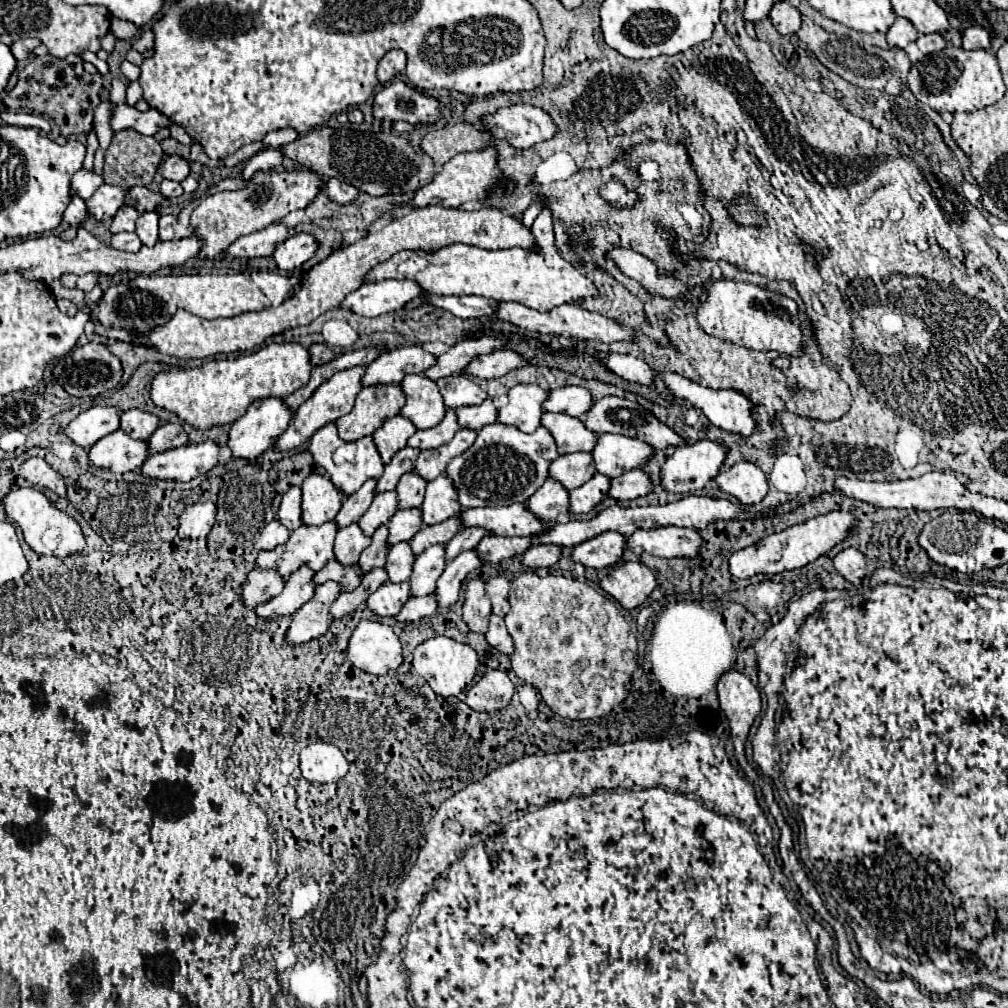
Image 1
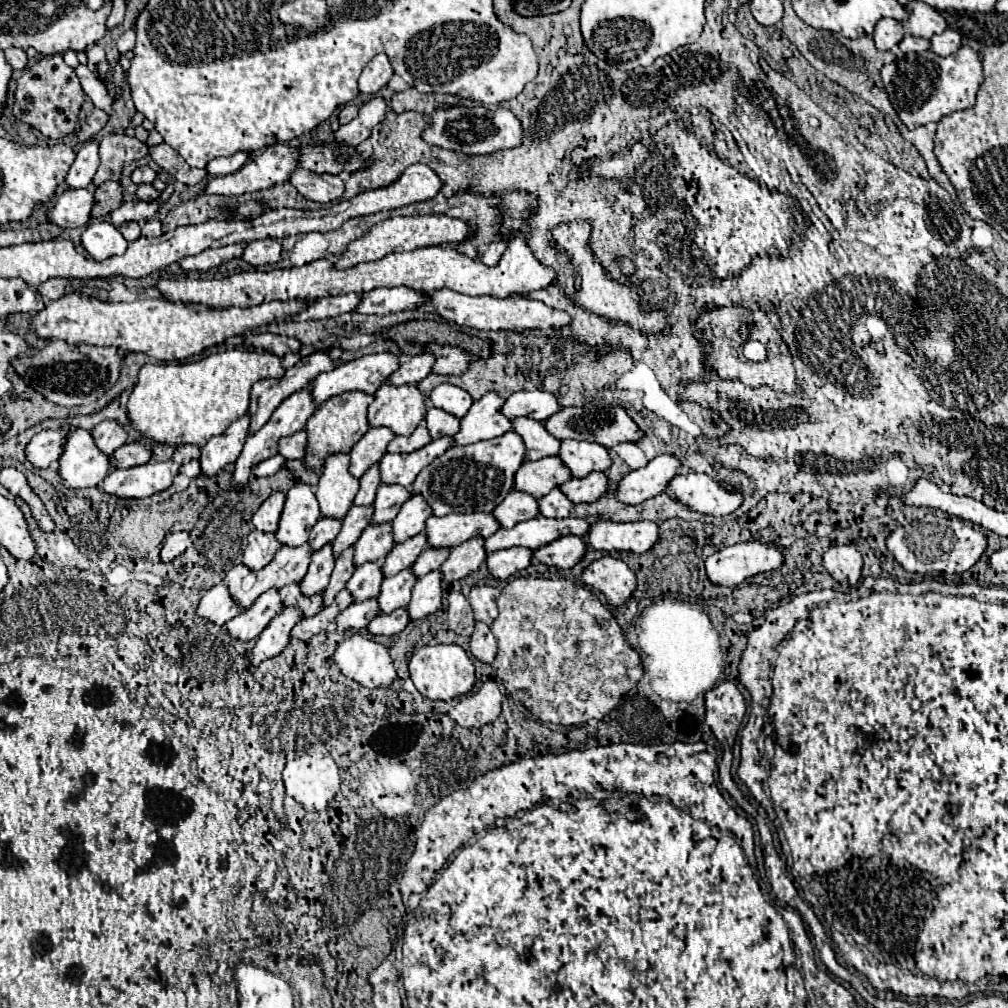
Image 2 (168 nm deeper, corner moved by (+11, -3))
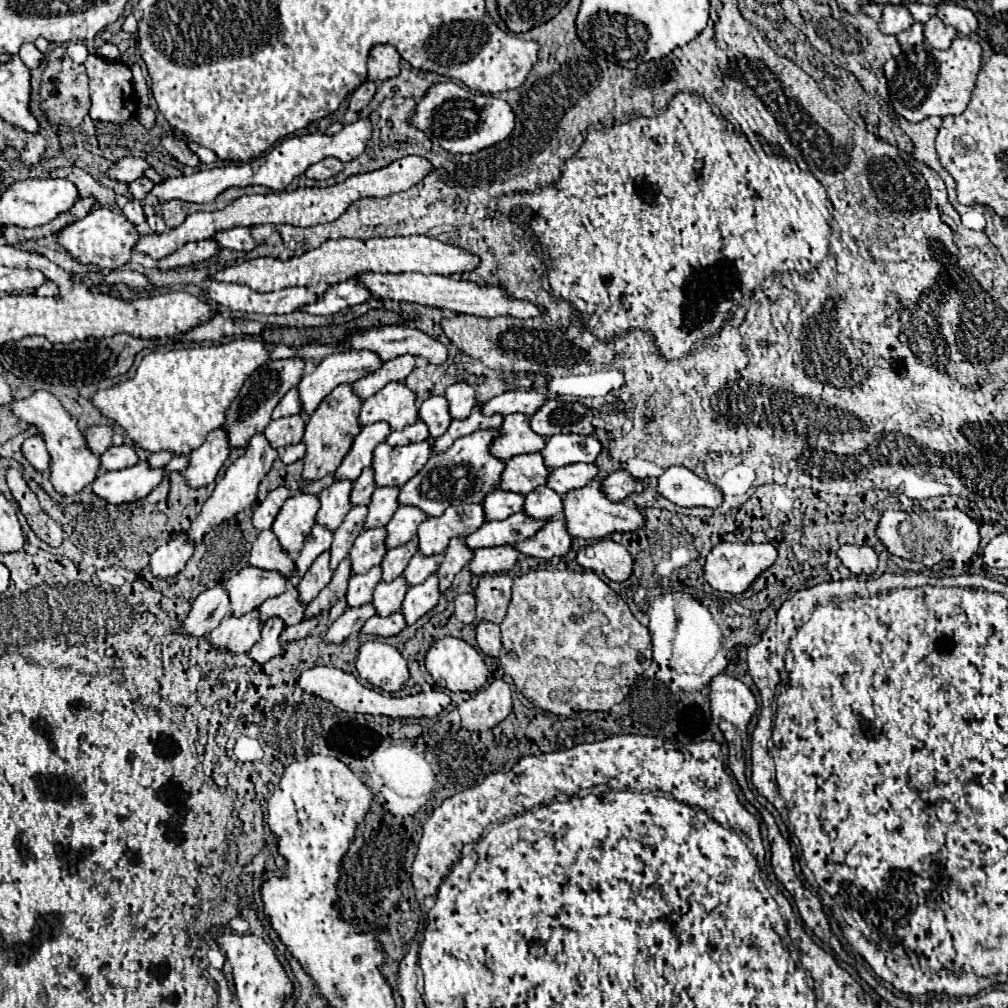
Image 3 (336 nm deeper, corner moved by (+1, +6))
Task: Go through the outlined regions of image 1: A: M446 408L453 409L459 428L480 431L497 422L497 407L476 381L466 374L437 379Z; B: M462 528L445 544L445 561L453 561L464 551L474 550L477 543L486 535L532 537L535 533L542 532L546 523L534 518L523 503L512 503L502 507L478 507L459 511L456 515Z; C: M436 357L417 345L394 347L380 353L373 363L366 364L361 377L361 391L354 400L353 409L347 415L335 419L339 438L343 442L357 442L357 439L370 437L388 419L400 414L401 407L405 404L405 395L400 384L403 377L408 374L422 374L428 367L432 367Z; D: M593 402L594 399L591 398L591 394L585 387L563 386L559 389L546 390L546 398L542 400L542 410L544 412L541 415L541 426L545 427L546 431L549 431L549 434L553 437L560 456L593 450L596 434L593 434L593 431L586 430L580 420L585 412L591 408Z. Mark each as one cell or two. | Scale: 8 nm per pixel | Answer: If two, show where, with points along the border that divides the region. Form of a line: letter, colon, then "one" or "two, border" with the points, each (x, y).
A: two, border (487, 398), (479, 404), (458, 406), (454, 410)
B: two, border (462, 528), (480, 526), (490, 533)
C: two, border (399, 385), (380, 383), (362, 386)
D: two, border (544, 412), (560, 412), (579, 418)

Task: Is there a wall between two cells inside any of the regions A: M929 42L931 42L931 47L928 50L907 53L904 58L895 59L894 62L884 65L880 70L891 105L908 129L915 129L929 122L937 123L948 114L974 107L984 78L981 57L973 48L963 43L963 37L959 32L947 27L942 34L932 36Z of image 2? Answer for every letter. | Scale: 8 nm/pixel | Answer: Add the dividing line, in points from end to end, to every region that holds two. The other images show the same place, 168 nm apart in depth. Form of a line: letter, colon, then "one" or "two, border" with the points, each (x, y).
A: two, border (963, 43), (956, 51), (945, 56), (928, 49)

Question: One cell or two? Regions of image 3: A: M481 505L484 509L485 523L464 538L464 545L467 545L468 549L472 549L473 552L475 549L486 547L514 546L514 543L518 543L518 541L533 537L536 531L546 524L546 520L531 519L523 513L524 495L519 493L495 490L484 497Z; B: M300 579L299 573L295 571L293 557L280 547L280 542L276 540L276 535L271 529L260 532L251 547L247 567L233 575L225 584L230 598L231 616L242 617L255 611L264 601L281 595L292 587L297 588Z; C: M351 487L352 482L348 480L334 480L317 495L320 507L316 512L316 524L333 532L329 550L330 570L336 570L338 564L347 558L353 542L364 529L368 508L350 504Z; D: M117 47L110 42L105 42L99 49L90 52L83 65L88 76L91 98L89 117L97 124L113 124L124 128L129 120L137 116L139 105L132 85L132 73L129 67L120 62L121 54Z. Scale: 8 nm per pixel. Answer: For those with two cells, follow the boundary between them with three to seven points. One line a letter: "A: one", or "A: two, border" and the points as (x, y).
A: two, border (522, 512), (513, 512), (506, 518), (485, 521)
B: two, border (248, 564), (258, 568), (275, 570), (285, 577), (288, 577), (294, 570)
C: two, border (353, 506), (343, 517), (341, 523), (332, 531)
D: two, border (93, 52), (109, 60), (119, 61)

